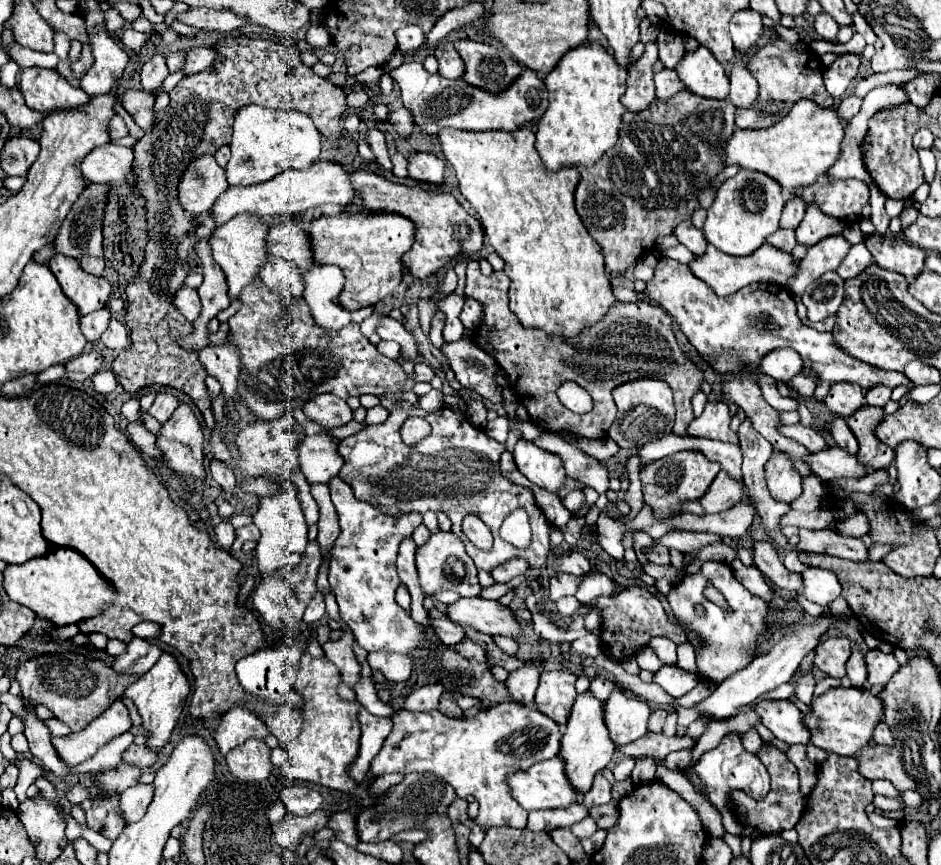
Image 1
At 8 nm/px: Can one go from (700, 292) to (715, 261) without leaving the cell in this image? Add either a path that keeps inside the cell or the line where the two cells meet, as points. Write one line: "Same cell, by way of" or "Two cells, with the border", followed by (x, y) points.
Two cells, with the border (687, 266), (697, 278), (700, 278), (705, 284), (713, 288), (715, 294), (722, 297), (730, 296), (749, 284), (757, 282), (766, 283)

